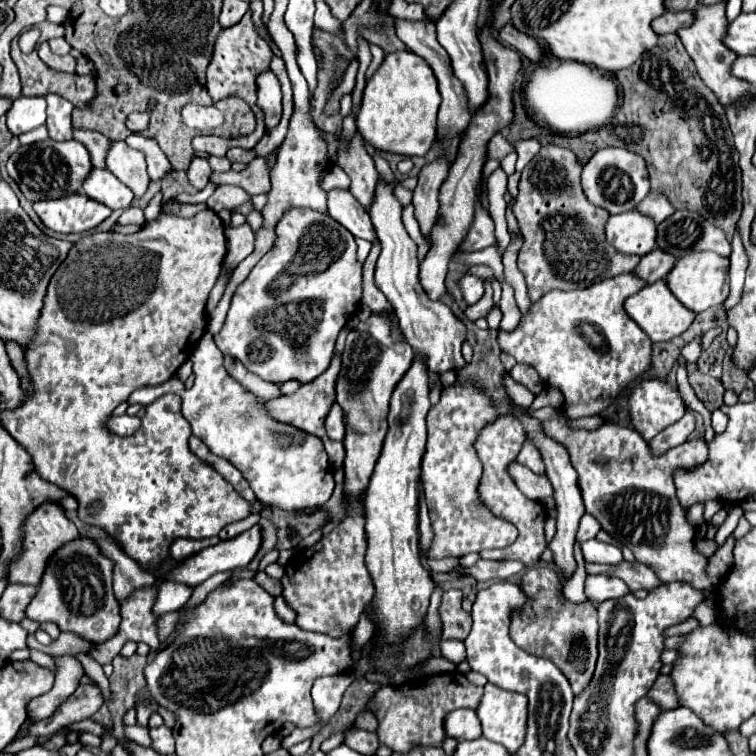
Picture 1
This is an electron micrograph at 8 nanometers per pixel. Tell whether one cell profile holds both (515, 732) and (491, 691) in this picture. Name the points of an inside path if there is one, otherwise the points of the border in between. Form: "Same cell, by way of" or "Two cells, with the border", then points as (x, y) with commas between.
Same cell, by way of (493, 714)

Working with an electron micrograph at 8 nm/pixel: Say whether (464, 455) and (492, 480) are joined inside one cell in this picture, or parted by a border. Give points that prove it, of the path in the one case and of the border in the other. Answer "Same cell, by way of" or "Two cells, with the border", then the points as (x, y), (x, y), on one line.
Two cells, with the border (503, 519), (493, 515), (483, 505), (483, 502), (480, 502), (480, 497), (477, 493), (483, 468), (475, 451), (474, 444), (478, 430), (487, 423)

